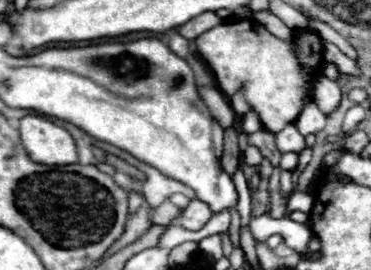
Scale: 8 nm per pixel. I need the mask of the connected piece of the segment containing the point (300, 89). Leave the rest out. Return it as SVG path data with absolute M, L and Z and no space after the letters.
M235 20L235 22L229 22L229 24L223 22L223 24L207 30L195 42L197 42L199 54L203 56L203 60L213 70L219 88L227 96L233 96L241 88L251 110L255 110L259 114L263 130L267 130L271 134L281 132L287 124L293 124L299 118L301 110L311 100L313 80L317 76L321 62L323 62L323 44L321 44L321 38L315 30L311 30L311 28L295 30L291 34L291 40L279 40L273 34L262 34L262 27L260 26L259 34L245 34L245 20Z

